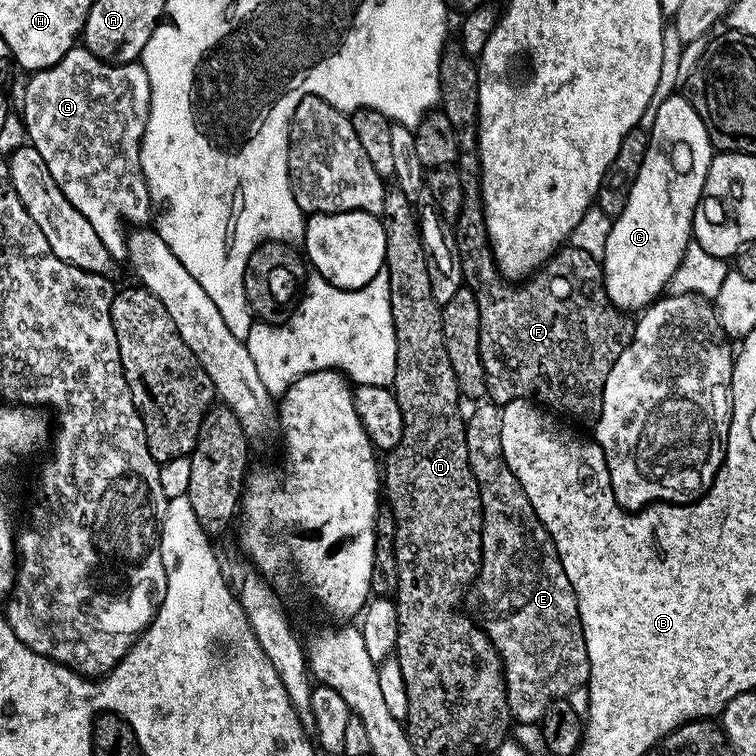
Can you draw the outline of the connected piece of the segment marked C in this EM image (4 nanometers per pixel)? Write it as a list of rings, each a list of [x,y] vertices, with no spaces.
[[[684,94],[670,95],[662,102],[662,106],[658,107],[654,126],[647,134],[646,158],[634,178],[632,189],[628,191],[626,210],[622,210],[622,214],[613,219],[610,238],[606,238],[606,254],[602,261],[604,289],[610,302],[629,314],[643,310],[653,300],[660,299],[674,276],[674,270],[678,270],[678,262],[682,262],[686,246],[693,243],[692,219],[714,155],[704,120]]]

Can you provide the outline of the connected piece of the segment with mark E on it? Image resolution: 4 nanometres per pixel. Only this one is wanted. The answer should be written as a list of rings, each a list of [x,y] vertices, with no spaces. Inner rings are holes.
[[[492,402],[484,403],[477,403],[473,407],[477,408],[473,410],[472,417],[467,417],[464,426],[468,461],[480,487],[484,515],[484,525],[480,528],[480,571],[476,573],[476,579],[470,588],[470,612],[500,655],[511,719],[521,724],[536,724],[552,702],[565,699],[575,687],[587,685],[590,662],[586,654],[586,638],[578,614],[574,586],[570,578],[566,578],[566,570],[562,570],[558,550],[546,526],[540,521],[538,514],[534,514],[534,506],[530,506],[518,478],[510,470],[510,466],[506,466],[502,454],[500,408]]]

